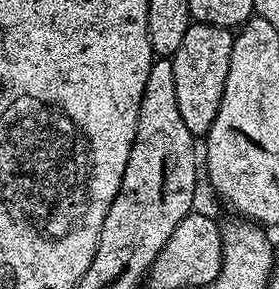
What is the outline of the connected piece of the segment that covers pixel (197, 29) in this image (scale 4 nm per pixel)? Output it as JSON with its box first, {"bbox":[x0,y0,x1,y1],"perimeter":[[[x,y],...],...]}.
{"bbox":[170,22,233,137],"perimeter":[[[193,22],[186,29],[186,37],[182,37],[182,45],[178,45],[178,49],[170,56],[174,69],[174,93],[178,93],[178,114],[194,137],[207,136],[210,125],[214,125],[214,117],[218,117],[218,105],[222,105],[226,73],[230,73],[230,49],[233,38],[233,32],[229,28]]]}

